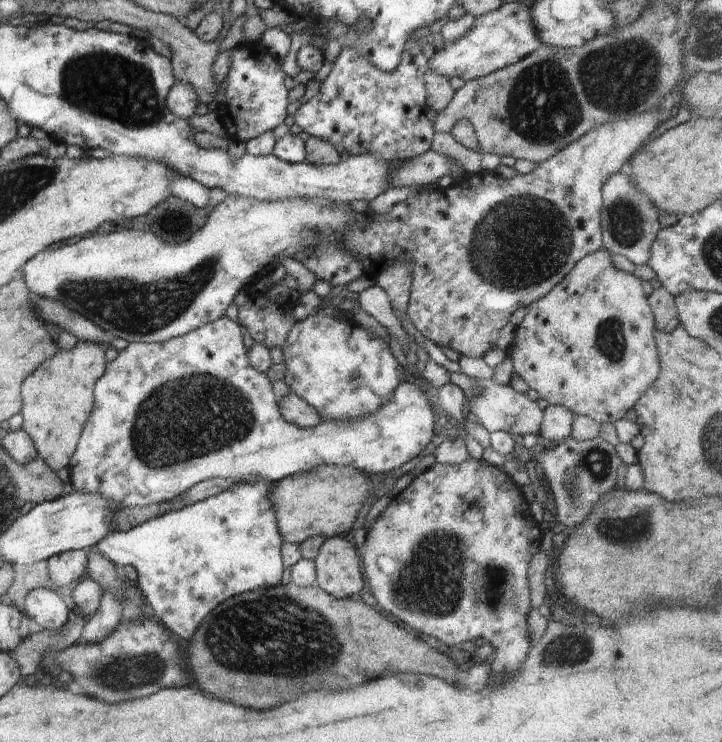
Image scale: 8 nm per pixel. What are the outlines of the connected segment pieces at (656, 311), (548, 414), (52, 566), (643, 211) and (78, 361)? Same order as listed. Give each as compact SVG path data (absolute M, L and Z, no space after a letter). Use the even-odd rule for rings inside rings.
M666 288L654 289L654 292L648 296L647 302L655 317L656 329L670 333L676 329L676 326L681 325L675 297Z
M550 405L543 411L540 435L546 440L561 443L571 436L574 412L564 406Z
M67 551L48 559L47 570L53 586L65 588L87 572L88 552Z
M623 169L602 184L602 243L610 254L618 254L630 260L635 266L645 266L651 258L651 246L660 230L659 211L648 196L636 188L632 174Z
M78 340L72 351L60 350L56 352L53 358L42 362L40 368L36 368L22 382L22 418L24 418L24 423L21 428L27 432L28 437L32 440L39 455L38 458L44 460L44 463L50 466L54 473L69 467L85 423L88 421L88 416L94 409L94 384L106 372L106 350L107 347L102 344Z

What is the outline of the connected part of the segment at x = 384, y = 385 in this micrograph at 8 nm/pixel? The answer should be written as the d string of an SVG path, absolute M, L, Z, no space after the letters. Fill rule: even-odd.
M318 311L303 320L295 321L282 344L282 351L287 368L284 382L290 388L290 392L318 410L322 421L348 422L360 420L368 414L376 414L394 396L398 384L410 379L408 373L394 358L388 343L369 328L358 324L353 317L339 319L336 316L320 314Z

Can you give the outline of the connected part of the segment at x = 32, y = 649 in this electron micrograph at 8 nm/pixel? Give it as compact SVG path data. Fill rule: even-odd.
M74 609L70 612L68 623L59 632L42 630L32 633L10 653L19 665L22 678L34 675L47 653L62 651L79 641L90 617L80 617Z

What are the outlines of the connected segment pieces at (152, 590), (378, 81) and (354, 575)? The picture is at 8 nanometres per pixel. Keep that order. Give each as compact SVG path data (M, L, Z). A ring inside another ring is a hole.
M248 479L237 486L190 506L166 512L160 517L148 520L128 531L114 531L102 538L94 548L100 555L110 560L115 567L132 566L139 574L138 588L152 616L168 632L174 632L180 638L191 639L208 612L216 604L229 600L256 588L273 588L281 583L285 570L281 558L283 541L278 533L275 511L269 500L273 482L266 479Z
M412 39L406 44L400 65L393 72L378 71L367 57L344 48L333 62L332 72L322 83L320 92L308 102L292 108L295 130L329 141L332 145L340 143L349 155L364 156L369 153L374 160L384 160L390 164L404 163L426 153L435 135L432 122L426 117L428 107L424 76L429 70L428 62L420 44Z
M349 536L328 537L314 561L317 587L336 598L356 598L364 588L359 550Z

